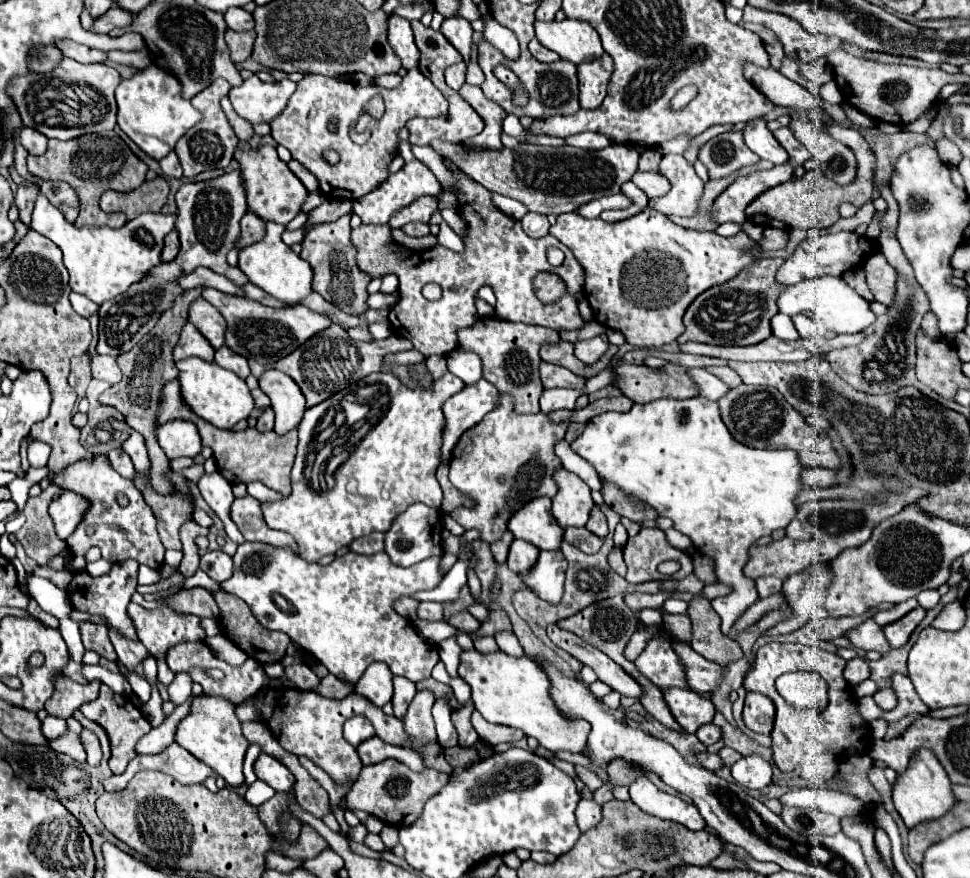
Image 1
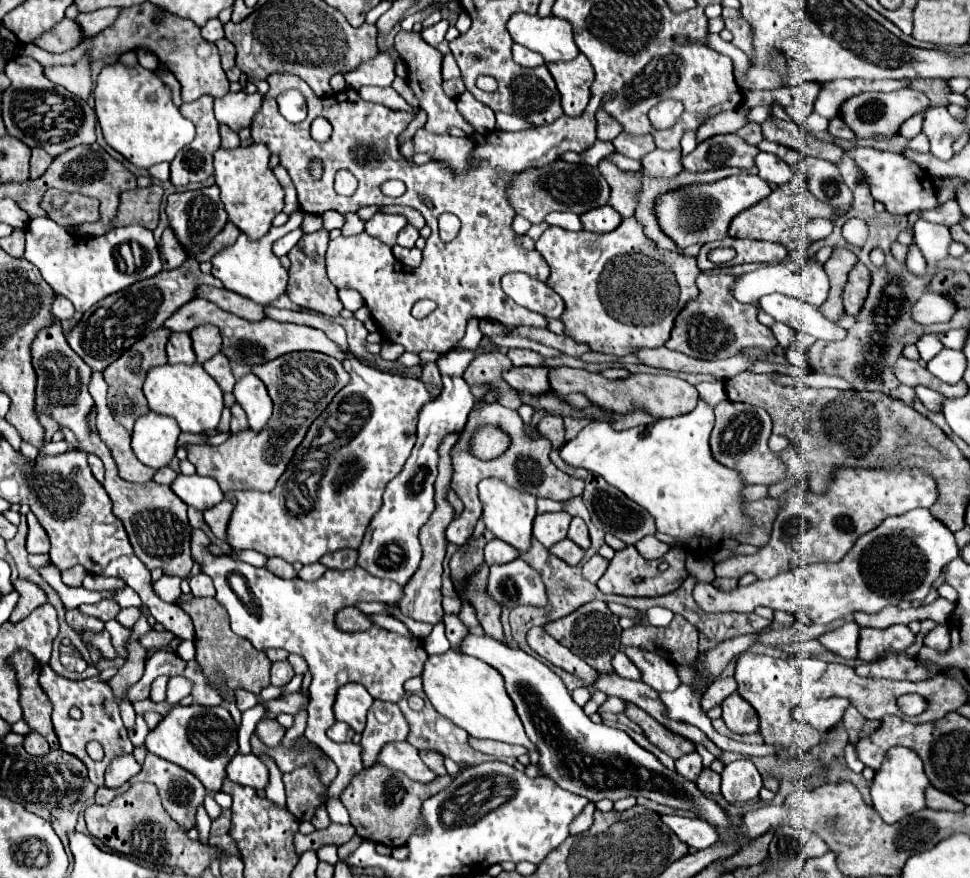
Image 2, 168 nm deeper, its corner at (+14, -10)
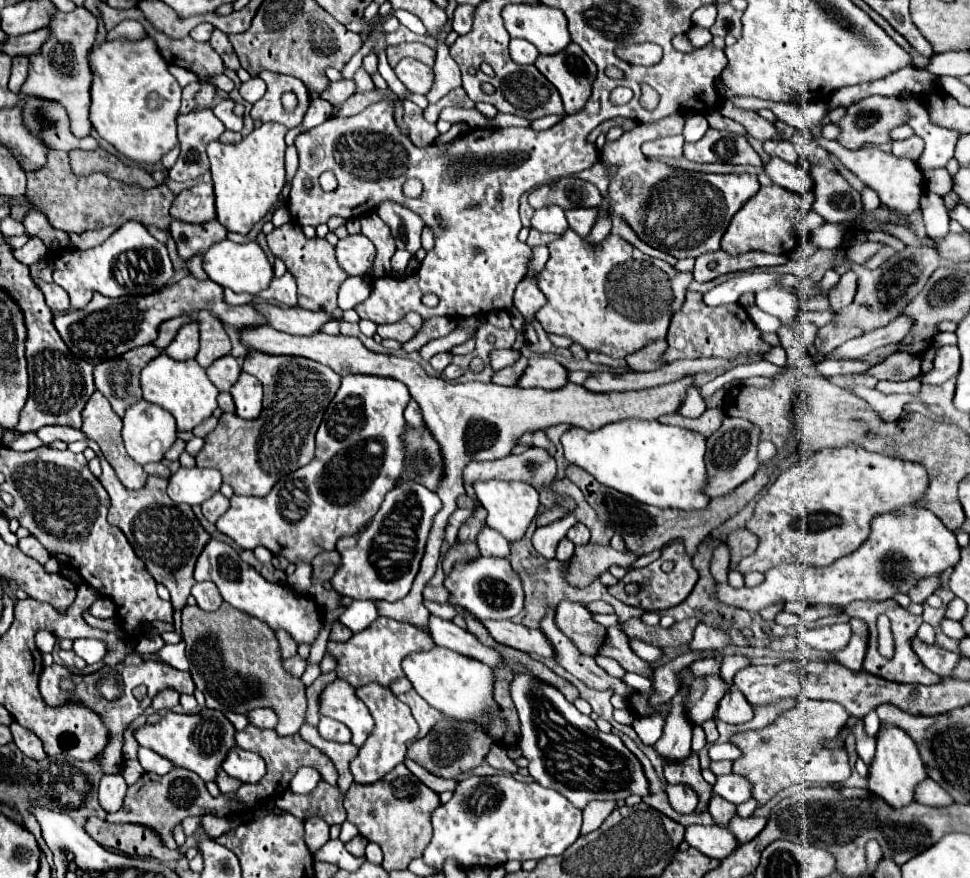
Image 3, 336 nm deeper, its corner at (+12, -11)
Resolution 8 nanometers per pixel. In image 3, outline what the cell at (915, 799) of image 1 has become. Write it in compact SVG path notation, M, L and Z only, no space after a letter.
M890 725L886 727L878 737L876 737L878 745L876 745L876 755L874 761L870 765L870 775L868 775L868 783L870 783L870 791L878 797L882 797L890 807L894 809L902 809L906 805L910 805L914 801L914 789L918 783L922 783L928 775L924 769L924 763L918 755L916 743L898 727Z

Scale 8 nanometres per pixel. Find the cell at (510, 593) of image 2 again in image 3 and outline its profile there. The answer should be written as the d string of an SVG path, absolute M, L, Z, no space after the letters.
M480 557L476 561L456 563L444 585L450 591L450 603L464 607L478 619L512 619L524 607L522 581L518 579L518 573L510 567L508 559Z

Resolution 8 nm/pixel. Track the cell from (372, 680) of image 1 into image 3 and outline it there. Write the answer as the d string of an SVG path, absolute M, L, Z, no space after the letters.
M336 679L334 683L326 685L320 699L320 715L344 723L352 731L352 743L362 747L366 737L374 729L374 721L368 707L358 699L356 689L346 681Z

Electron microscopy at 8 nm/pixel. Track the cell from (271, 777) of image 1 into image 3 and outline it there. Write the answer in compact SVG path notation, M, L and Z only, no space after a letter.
M234 747L228 753L228 757L222 763L222 769L230 777L234 777L234 779L238 779L242 783L258 783L266 773L264 759L258 757L258 753L244 751L240 747Z

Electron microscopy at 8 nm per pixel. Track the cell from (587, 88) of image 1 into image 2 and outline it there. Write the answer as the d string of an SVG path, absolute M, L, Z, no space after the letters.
M584 54L570 62L554 62L546 66L556 80L562 96L562 110L566 116L580 116L590 100L590 86L594 82L594 68Z

